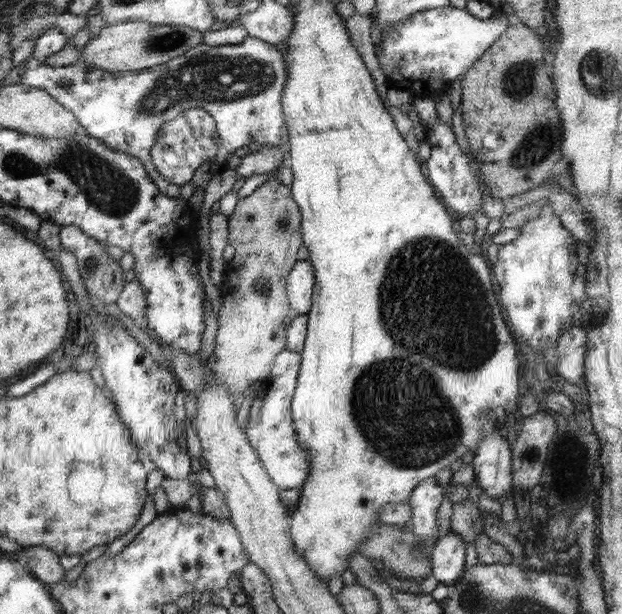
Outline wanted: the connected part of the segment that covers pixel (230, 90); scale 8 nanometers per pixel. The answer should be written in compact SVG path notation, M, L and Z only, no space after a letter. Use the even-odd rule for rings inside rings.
M249 35L236 44L197 44L165 64L134 72L106 75L104 69L95 69L83 62L61 67L31 65L21 73L21 84L41 88L71 109L80 121L82 132L104 141L113 150L139 158L159 186L164 178L151 161L151 149L162 123L188 109L201 108L210 113L220 137L219 152L195 171L191 185L206 187L215 175L227 168L230 155L251 141L287 145L290 137L281 101L287 81L288 67L281 51Z

